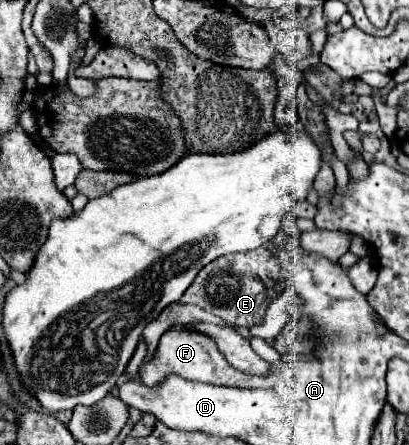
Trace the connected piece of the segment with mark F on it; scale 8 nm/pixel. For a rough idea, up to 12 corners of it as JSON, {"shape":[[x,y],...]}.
{"shape":[[164,332],[154,360],[140,366],[146,386],[170,374],[186,380],[272,388],[268,376],[230,366],[208,336]]}

